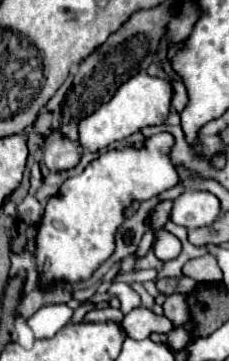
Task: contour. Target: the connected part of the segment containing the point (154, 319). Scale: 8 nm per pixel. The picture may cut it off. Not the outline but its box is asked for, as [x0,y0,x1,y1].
[122,308,174,340]

